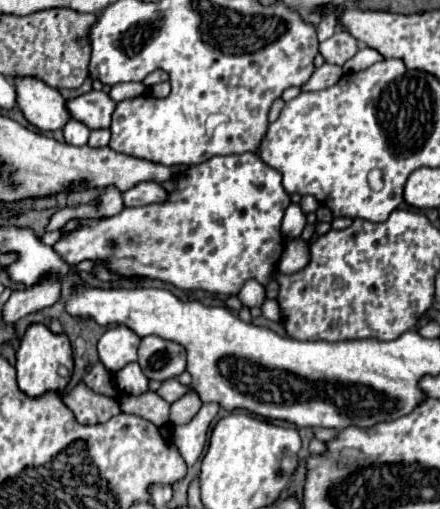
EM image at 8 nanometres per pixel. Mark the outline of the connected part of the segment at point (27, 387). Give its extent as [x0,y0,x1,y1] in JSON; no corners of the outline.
[16,324,74,398]

